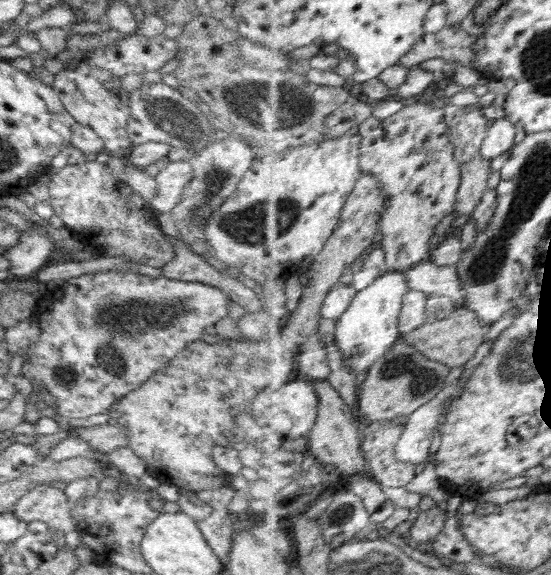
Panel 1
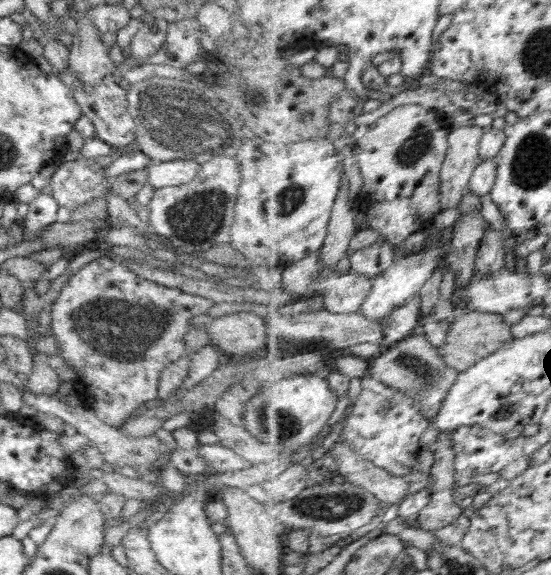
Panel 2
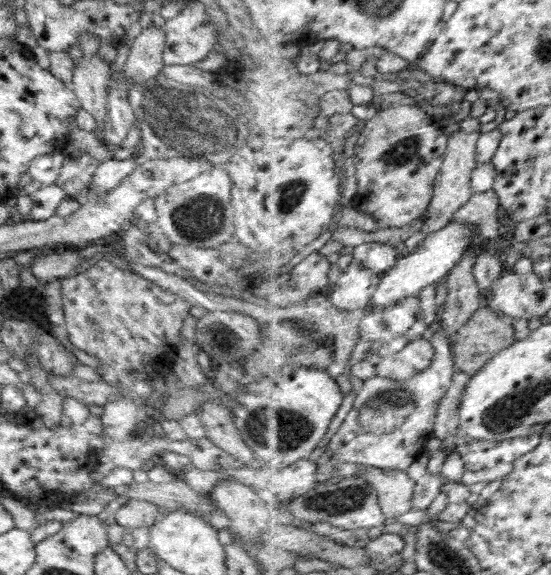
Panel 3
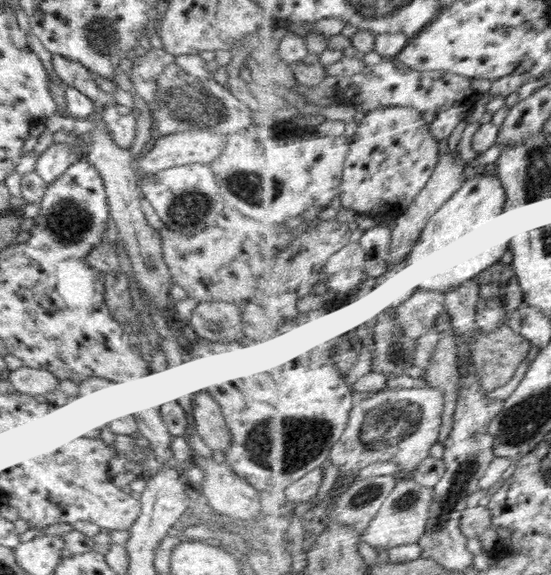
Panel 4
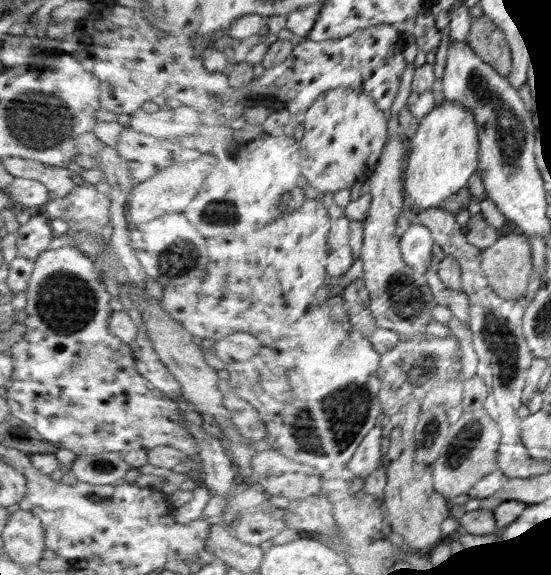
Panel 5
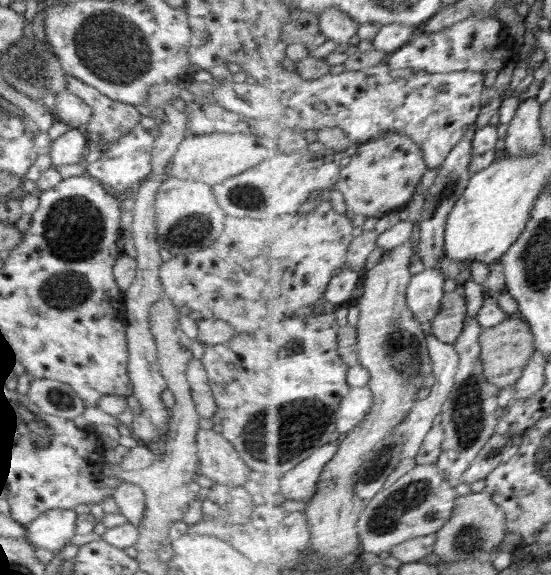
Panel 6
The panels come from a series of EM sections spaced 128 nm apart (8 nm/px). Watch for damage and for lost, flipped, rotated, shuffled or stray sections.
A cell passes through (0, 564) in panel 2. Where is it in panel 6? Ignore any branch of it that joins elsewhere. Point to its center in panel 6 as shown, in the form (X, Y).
(54, 529)

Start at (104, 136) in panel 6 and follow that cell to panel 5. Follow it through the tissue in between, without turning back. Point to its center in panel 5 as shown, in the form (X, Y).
(60, 182)

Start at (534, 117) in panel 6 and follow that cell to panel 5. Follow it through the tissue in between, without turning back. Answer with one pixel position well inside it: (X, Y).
(510, 166)

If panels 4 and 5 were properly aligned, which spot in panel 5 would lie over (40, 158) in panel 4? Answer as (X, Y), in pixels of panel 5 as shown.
(15, 253)

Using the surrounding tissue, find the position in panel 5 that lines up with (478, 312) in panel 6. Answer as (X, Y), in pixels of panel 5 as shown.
(474, 241)

